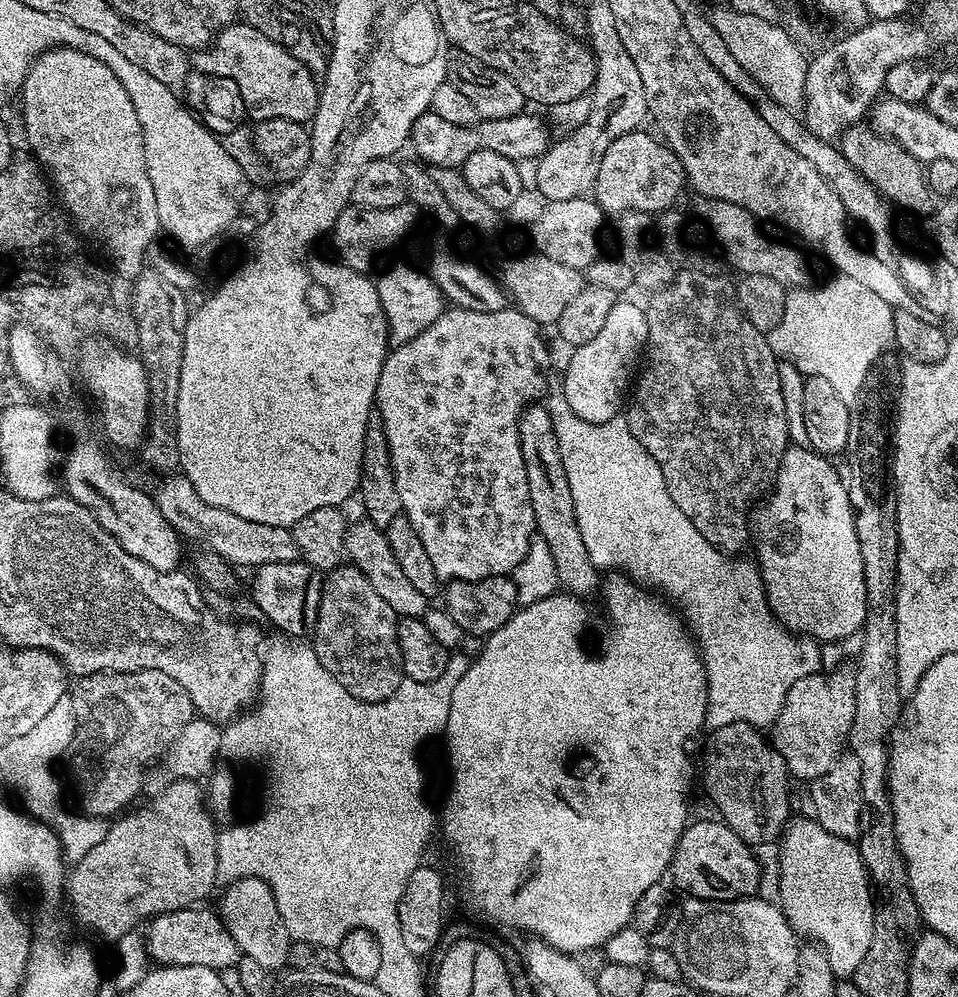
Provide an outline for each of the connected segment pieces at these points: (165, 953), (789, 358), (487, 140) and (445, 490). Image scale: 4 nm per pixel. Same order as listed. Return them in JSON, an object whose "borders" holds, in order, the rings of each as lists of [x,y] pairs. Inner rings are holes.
{"borders":[[[[191,906],[184,909],[164,912],[151,917],[146,931],[147,953],[157,965],[206,966],[223,970],[231,968],[239,961],[242,953],[234,942],[230,930],[221,922],[219,915],[204,906]]],[[[837,275],[834,278],[834,280],[830,281],[822,288],[816,288],[814,290],[810,290],[811,288],[796,288],[787,293],[782,320],[778,322],[777,326],[773,328],[773,330],[766,334],[767,344],[770,346],[771,352],[775,354],[779,361],[789,362],[796,367],[798,364],[812,364],[812,358],[816,358],[816,362],[818,362],[818,364],[820,364],[820,362],[822,362],[822,364],[836,364],[840,356],[850,356],[852,360],[864,360],[864,364],[866,364],[868,360],[876,362],[876,360],[883,355],[883,352],[885,351],[884,346],[886,344],[891,345],[893,343],[893,308],[883,301],[878,294],[875,294],[874,290],[868,289],[867,286],[863,285],[862,282],[859,282],[858,279],[846,278],[841,275]]],[[[432,111],[424,112],[412,123],[410,148],[417,152],[425,165],[437,168],[463,169],[466,158],[478,150],[494,150],[494,154],[502,154],[502,158],[510,158],[517,162],[524,159],[536,160],[544,155],[550,140],[544,137],[540,129],[540,120],[536,116],[521,114],[502,118],[501,120],[477,119],[475,124],[454,126],[454,122],[446,122],[438,118]]],[[[452,306],[422,334],[410,338],[410,342],[395,345],[384,360],[382,374],[376,387],[374,408],[384,423],[386,442],[390,446],[394,482],[398,486],[398,498],[403,515],[407,516],[409,522],[418,530],[418,538],[422,538],[422,546],[426,546],[426,555],[434,566],[434,574],[438,574],[441,582],[508,576],[522,562],[522,558],[526,557],[531,536],[536,532],[534,510],[530,506],[530,482],[526,478],[526,462],[522,458],[519,426],[524,409],[537,403],[545,395],[544,368],[540,365],[540,359],[544,356],[544,344],[540,341],[540,332],[541,325],[512,306],[496,310],[494,313],[479,313],[478,310]]]]}

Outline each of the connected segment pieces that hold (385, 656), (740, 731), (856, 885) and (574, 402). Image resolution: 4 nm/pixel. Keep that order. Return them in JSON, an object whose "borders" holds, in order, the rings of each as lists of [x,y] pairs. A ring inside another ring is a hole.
{"borders":[[[[333,568],[323,577],[320,609],[310,636],[316,657],[333,678],[354,698],[373,704],[390,698],[406,679],[396,637],[396,611],[366,582],[357,568]]],[[[730,722],[730,726],[715,729],[711,735],[704,748],[704,788],[720,811],[719,819],[750,846],[775,841],[790,820],[790,773],[782,754],[765,737],[760,737],[761,729],[746,722]]],[[[793,819],[779,841],[778,903],[792,931],[801,937],[809,936],[812,939],[809,941],[819,945],[826,954],[835,975],[848,978],[858,970],[858,962],[862,962],[870,946],[874,892],[859,847],[851,839],[827,832],[815,819],[807,819]]],[[[617,299],[602,330],[598,330],[598,335],[573,351],[576,353],[568,360],[568,369],[564,372],[564,392],[562,391],[567,411],[591,424],[604,424],[621,415],[626,404],[624,395],[627,392],[629,395],[638,372],[636,363],[639,360],[641,363],[646,352],[648,323],[644,313],[645,309],[641,305],[639,308],[634,301]]]]}

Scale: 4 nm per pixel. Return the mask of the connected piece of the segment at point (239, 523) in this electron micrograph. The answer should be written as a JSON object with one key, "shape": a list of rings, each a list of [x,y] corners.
{"shape":[[[168,474],[154,491],[154,499],[158,510],[162,510],[162,518],[174,526],[185,541],[197,536],[209,546],[208,550],[227,563],[257,568],[261,565],[293,563],[298,557],[297,544],[293,540],[291,529],[266,526],[265,523],[253,522],[239,518],[228,510],[219,510],[210,506],[199,497],[194,486],[183,474]]]}

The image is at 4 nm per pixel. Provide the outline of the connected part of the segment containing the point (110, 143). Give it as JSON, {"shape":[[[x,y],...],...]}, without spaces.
{"shape":[[[58,48],[45,51],[44,55],[37,58],[36,63],[25,71],[22,85],[23,92],[24,132],[28,135],[29,146],[32,147],[30,149],[31,155],[39,160],[46,169],[59,199],[60,196],[64,199],[64,204],[68,207],[69,214],[76,219],[77,226],[85,232],[83,235],[85,237],[93,236],[108,251],[108,256],[112,259],[110,264],[116,275],[124,277],[129,282],[135,280],[138,273],[144,271],[148,250],[157,243],[156,235],[161,235],[162,229],[160,219],[158,218],[158,206],[160,204],[156,200],[154,186],[150,182],[150,174],[146,170],[144,135],[142,134],[142,126],[138,122],[138,110],[134,110],[134,102],[130,102],[129,85],[125,81],[119,80],[114,74],[114,70],[110,70],[110,66],[98,62],[98,58],[94,58],[85,52],[80,52],[77,48]]]}

